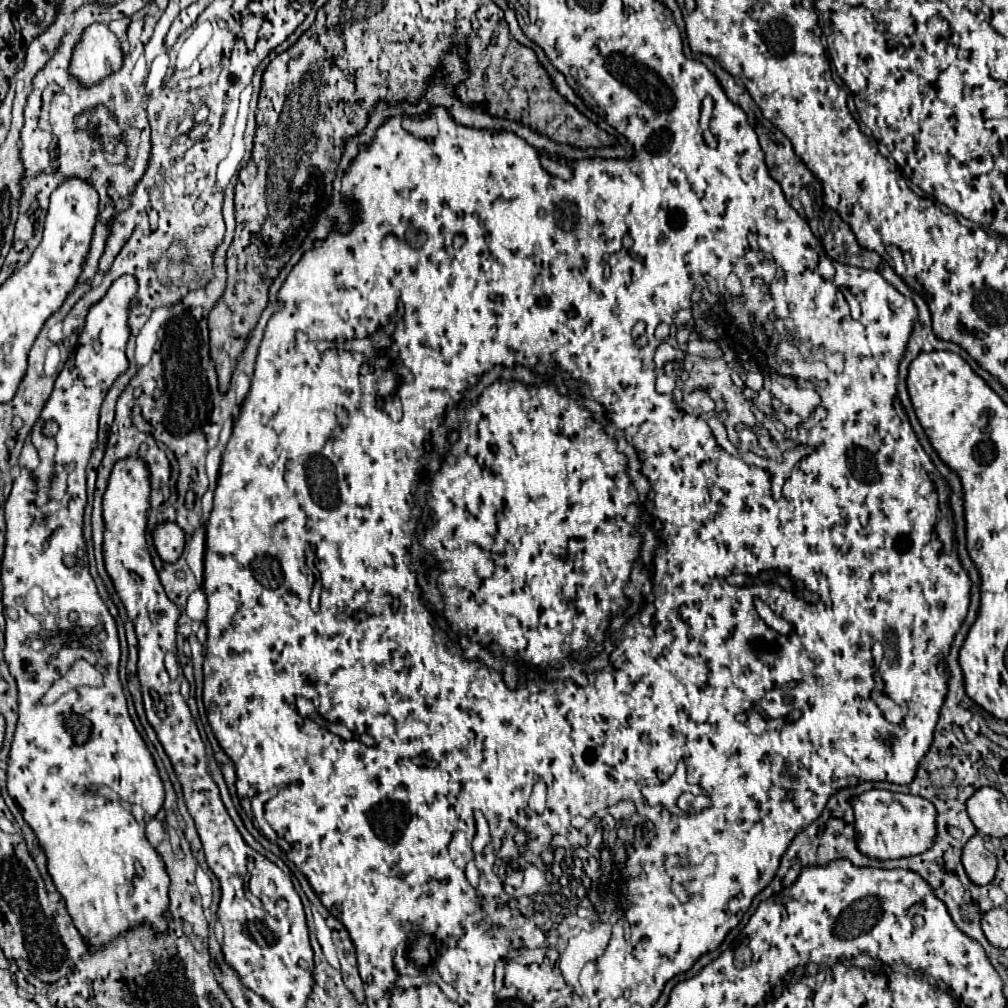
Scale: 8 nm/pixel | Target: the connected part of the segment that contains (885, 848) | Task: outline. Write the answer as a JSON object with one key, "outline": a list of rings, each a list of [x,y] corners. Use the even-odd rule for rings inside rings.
{"outline":[[[884,789],[864,791],[854,803],[856,843],[862,855],[870,859],[900,859],[918,855],[932,847],[936,835],[934,805],[922,797],[892,793]]]}

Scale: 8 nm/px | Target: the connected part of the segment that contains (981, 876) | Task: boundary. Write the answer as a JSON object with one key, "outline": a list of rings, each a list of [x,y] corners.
{"outline":[[[976,833],[962,849],[962,865],[976,885],[988,885],[996,873],[996,855],[986,851],[982,837]]]}

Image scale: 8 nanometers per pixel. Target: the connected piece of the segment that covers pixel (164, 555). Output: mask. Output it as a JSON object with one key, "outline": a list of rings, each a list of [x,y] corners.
{"outline":[[[162,523],[154,531],[154,545],[162,561],[176,563],[184,551],[186,535],[176,523]]]}

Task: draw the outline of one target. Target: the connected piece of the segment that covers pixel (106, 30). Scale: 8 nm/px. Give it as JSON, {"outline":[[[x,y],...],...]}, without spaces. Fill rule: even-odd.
{"outline":[[[92,23],[84,29],[72,51],[68,73],[82,87],[90,89],[116,73],[124,63],[124,51],[108,23]]]}

